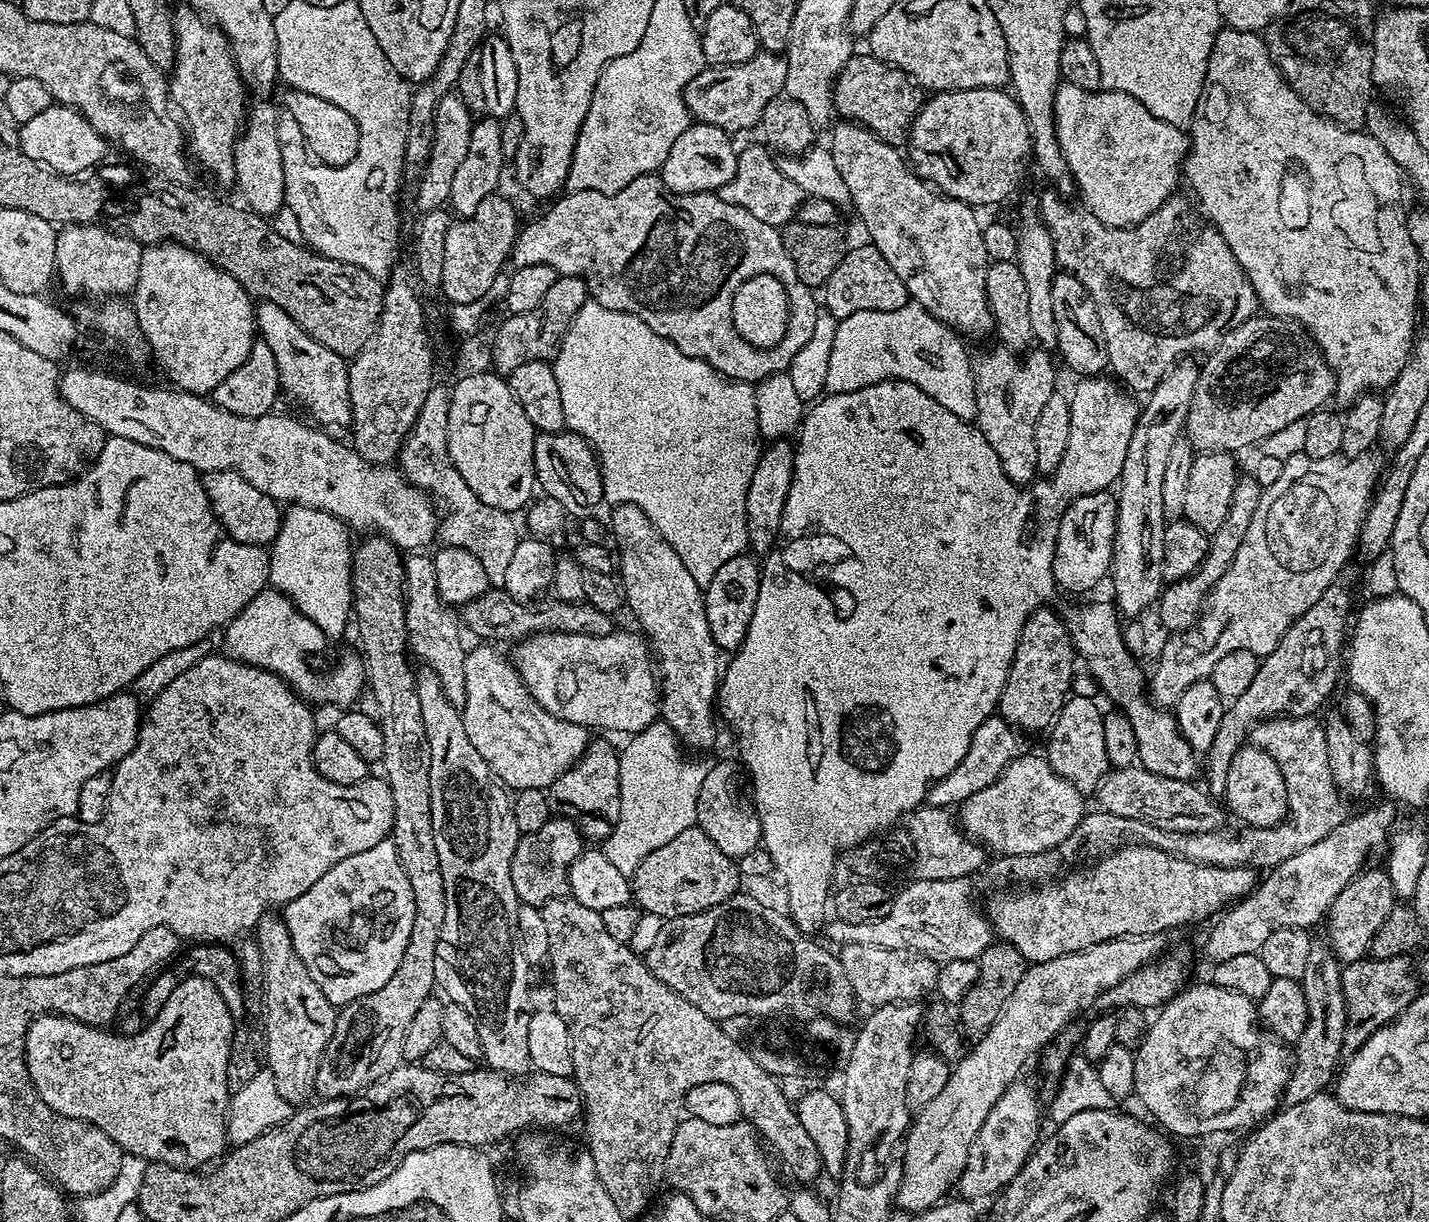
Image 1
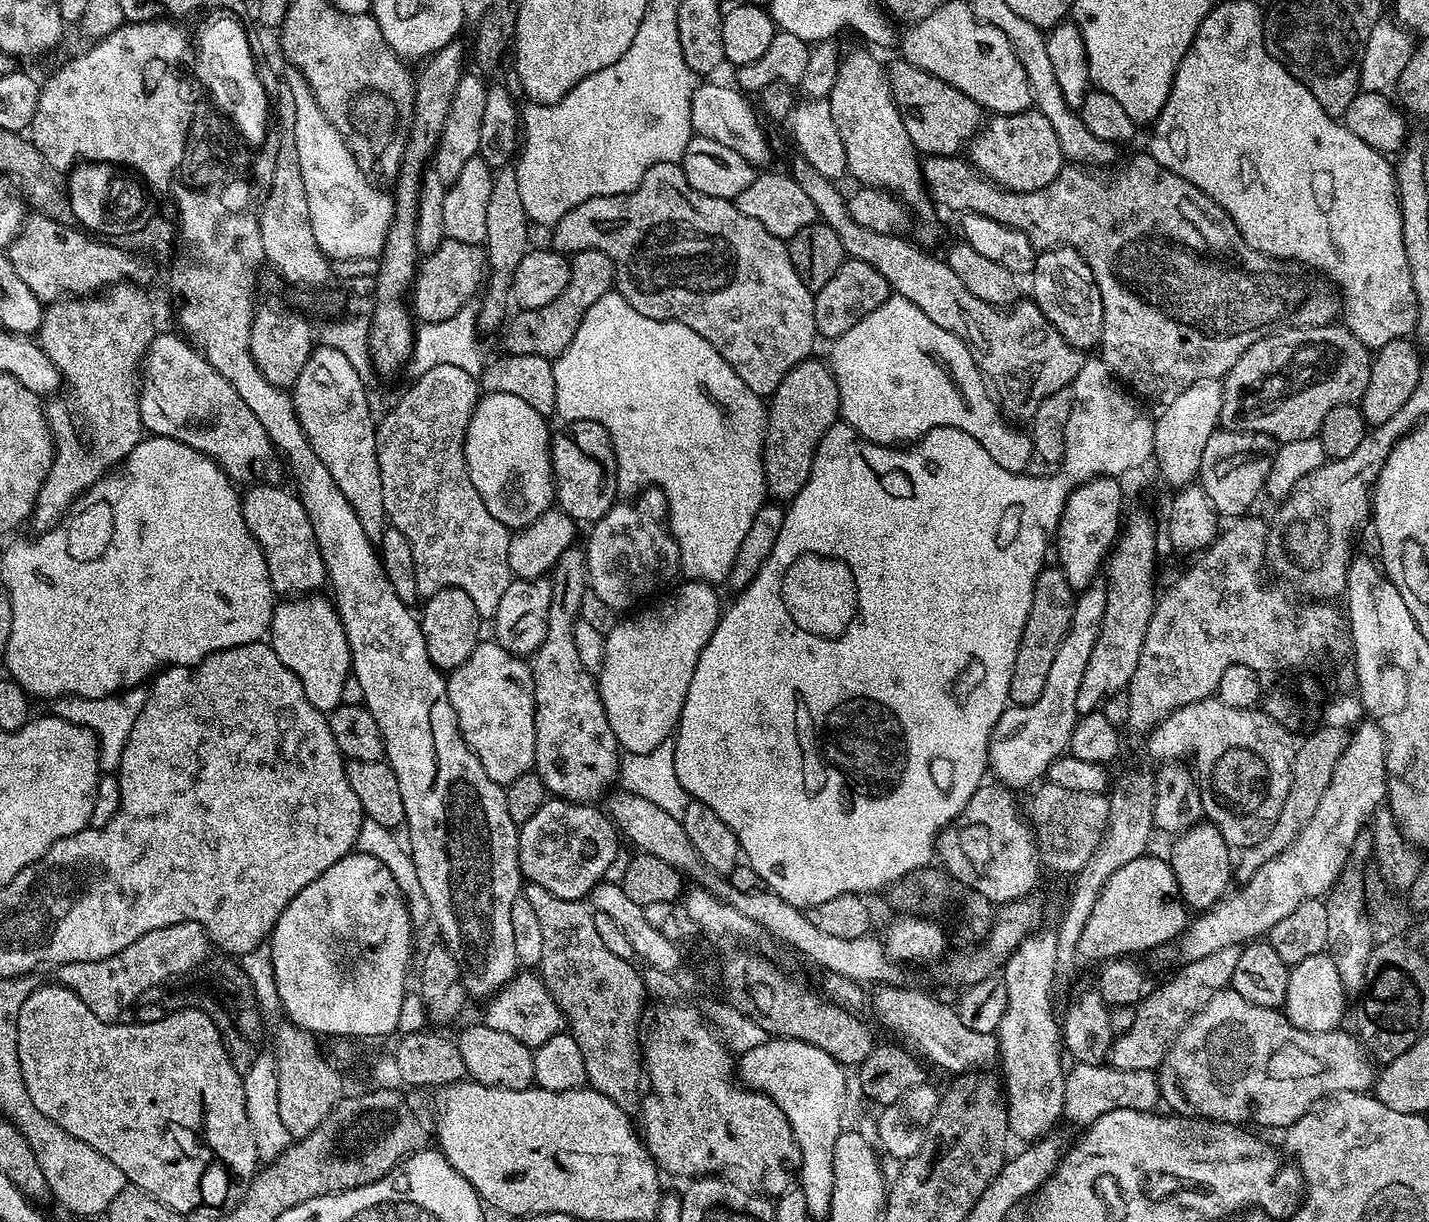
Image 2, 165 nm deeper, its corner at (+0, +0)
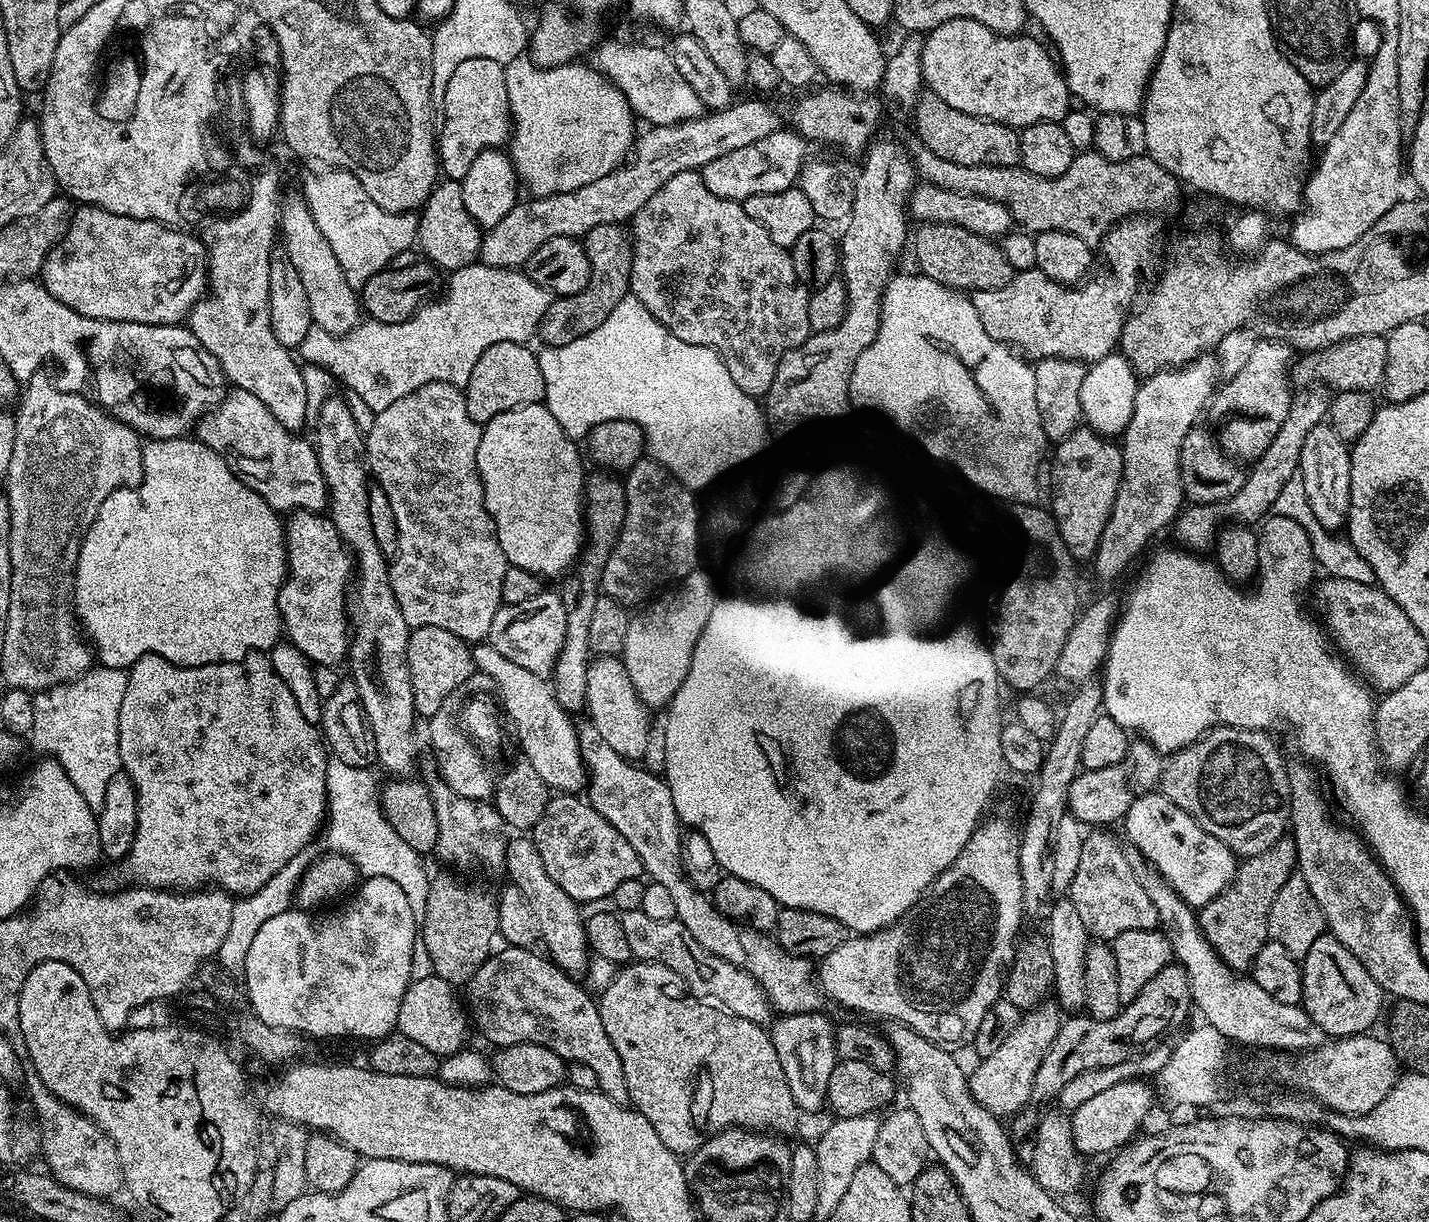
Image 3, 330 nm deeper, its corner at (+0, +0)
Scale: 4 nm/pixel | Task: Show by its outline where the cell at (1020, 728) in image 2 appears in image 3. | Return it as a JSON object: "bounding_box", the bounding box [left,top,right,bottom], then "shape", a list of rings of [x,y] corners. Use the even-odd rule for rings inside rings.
{"bounding_box":[1094,354,1220,579],"shape":[[[1205,354],[1183,368],[1158,370],[1137,387],[1134,414],[1122,434],[1122,482],[1094,557],[1098,579],[1118,579],[1151,542],[1152,536],[1158,535],[1167,524],[1169,527],[1180,515],[1185,503],[1184,489],[1180,486],[1182,438],[1186,438],[1189,428],[1197,427],[1196,419],[1203,412],[1205,415],[1218,388],[1216,376],[1220,375],[1217,357]]]}

